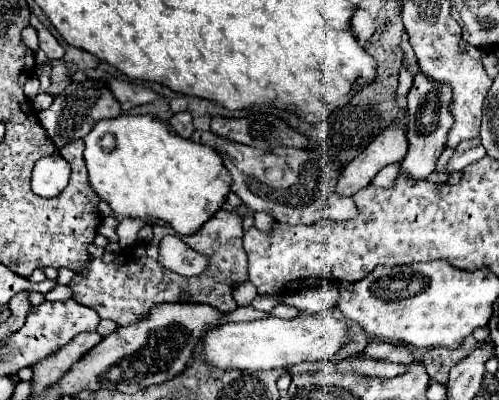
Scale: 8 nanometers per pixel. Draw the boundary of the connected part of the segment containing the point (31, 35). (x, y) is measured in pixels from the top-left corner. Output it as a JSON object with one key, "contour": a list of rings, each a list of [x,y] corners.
{"contour":[[[32,26],[24,28],[24,30],[22,30],[22,42],[36,52],[36,50],[38,50],[38,32],[36,32]]]}

